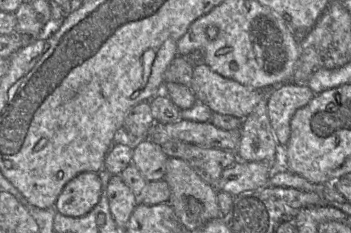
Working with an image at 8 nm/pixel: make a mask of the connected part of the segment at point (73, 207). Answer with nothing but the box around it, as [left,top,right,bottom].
[54,172,101,217]

